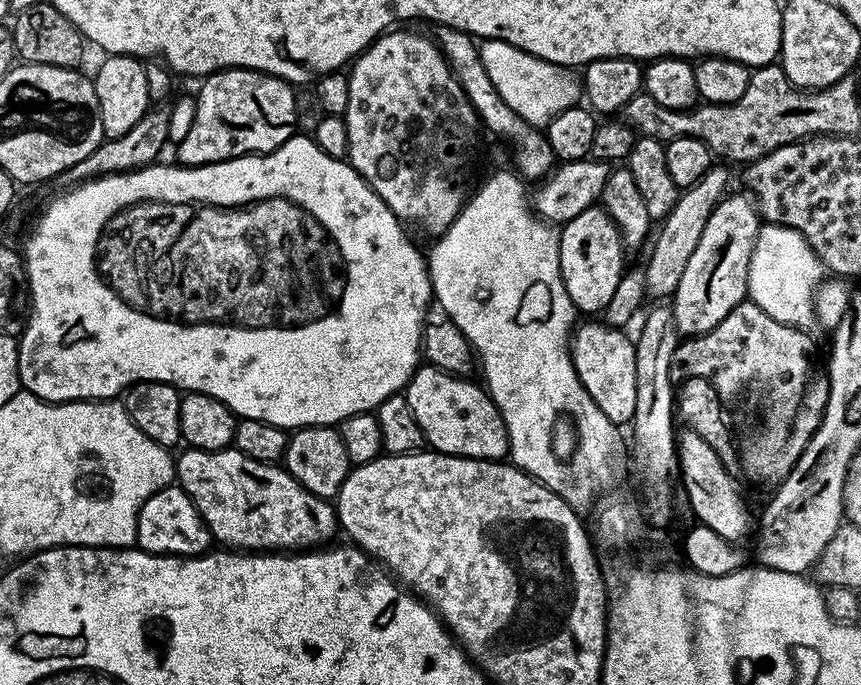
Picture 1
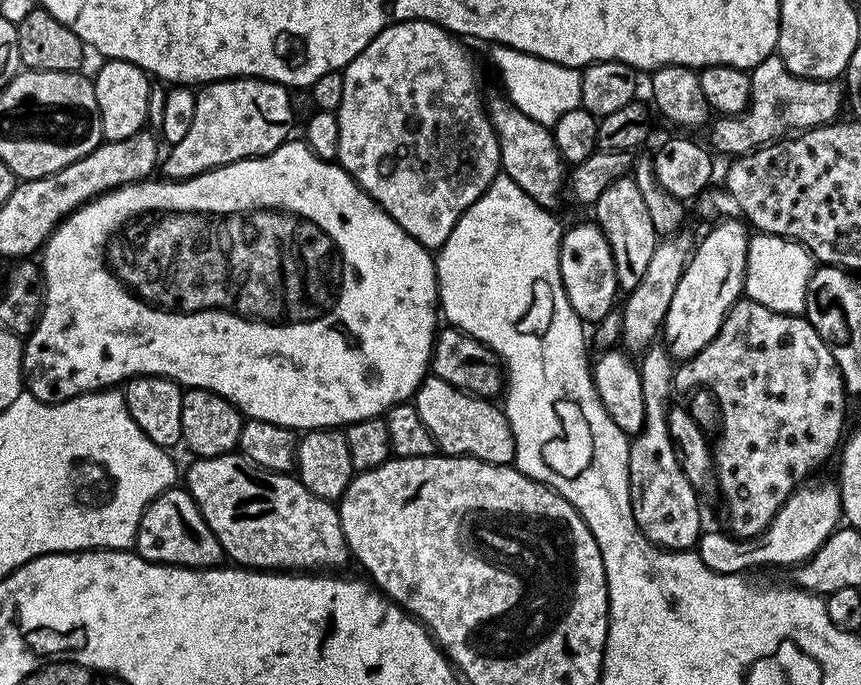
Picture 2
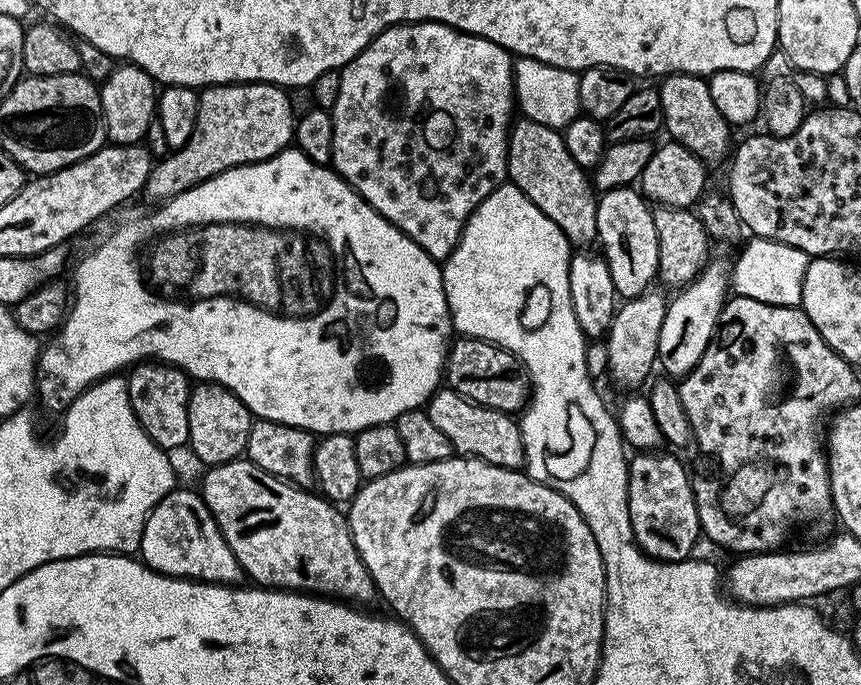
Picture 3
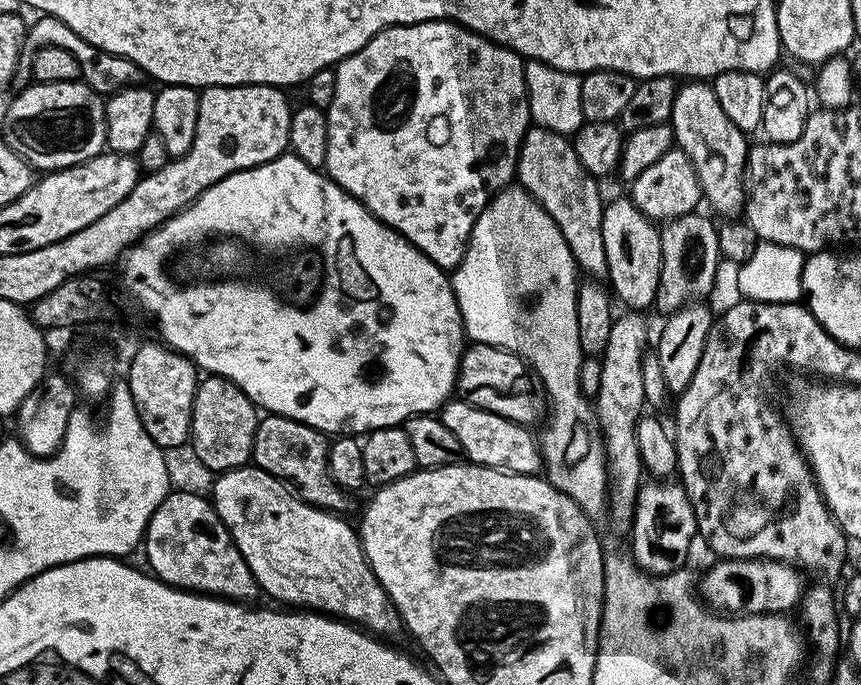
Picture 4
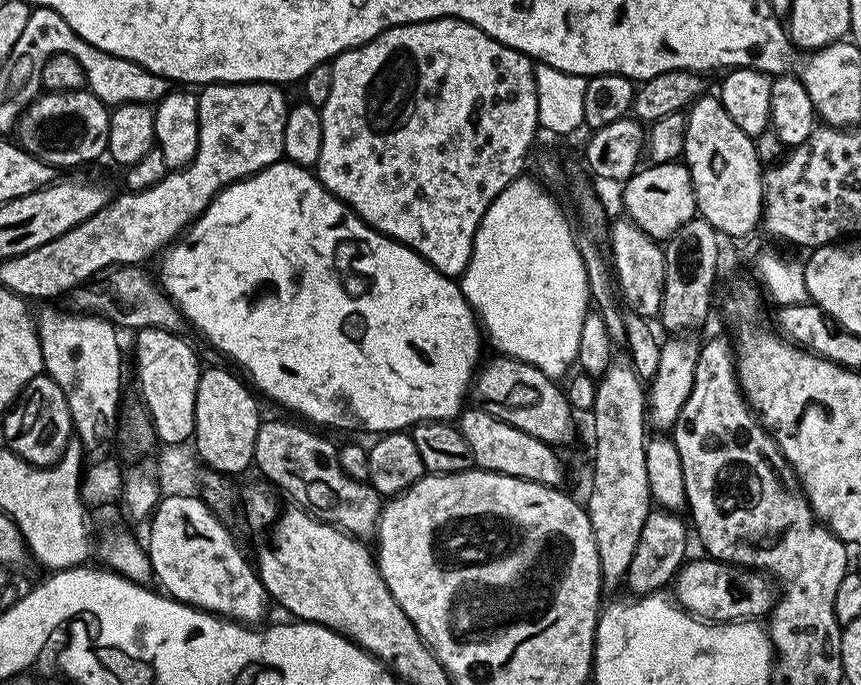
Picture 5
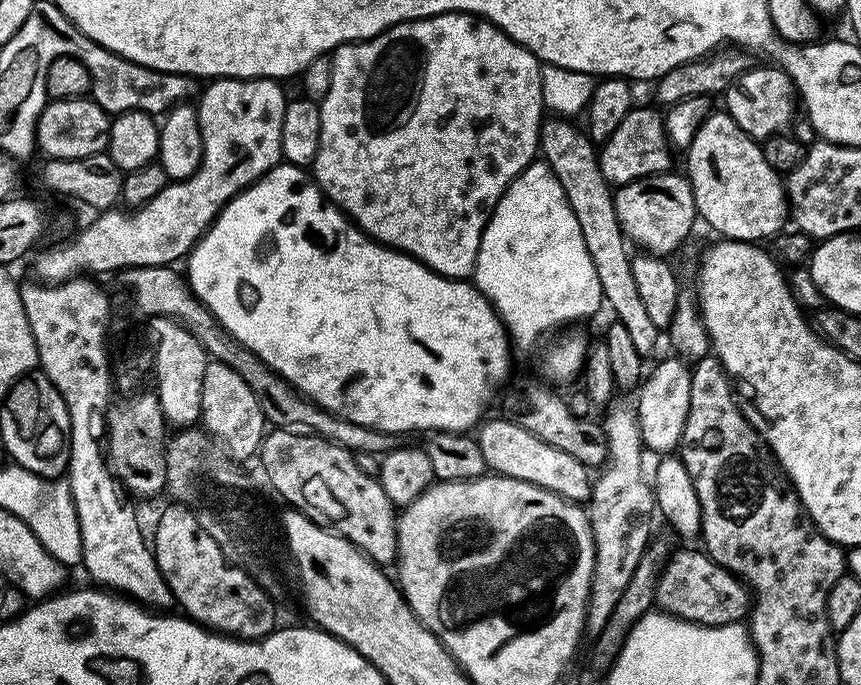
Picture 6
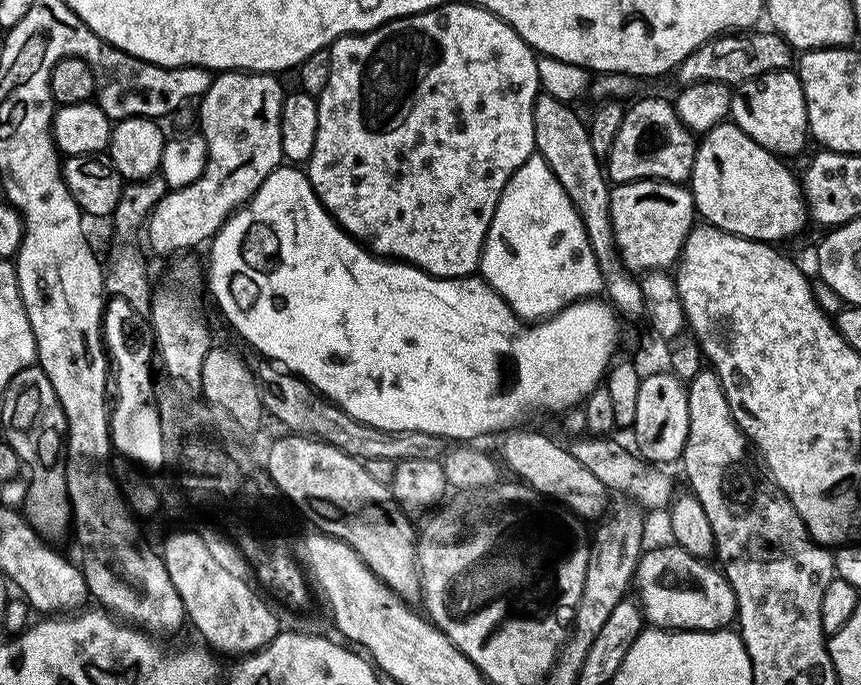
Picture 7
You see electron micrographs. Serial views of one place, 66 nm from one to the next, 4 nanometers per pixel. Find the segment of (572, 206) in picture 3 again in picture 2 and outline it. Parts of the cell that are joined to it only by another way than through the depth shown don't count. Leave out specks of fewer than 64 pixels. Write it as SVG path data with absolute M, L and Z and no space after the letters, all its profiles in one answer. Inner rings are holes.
M504 94L489 95L486 107L488 117L492 119L496 136L499 138L500 165L503 173L543 208L555 209L563 186L565 189L568 170L554 142L551 129L526 116Z

